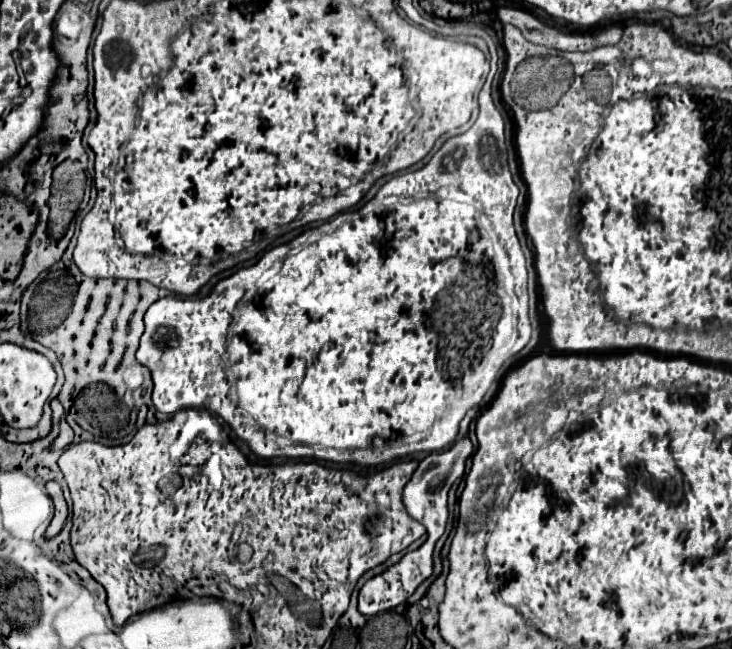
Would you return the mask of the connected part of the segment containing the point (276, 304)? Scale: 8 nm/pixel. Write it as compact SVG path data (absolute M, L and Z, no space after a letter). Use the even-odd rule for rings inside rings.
M490 55L490 71L480 91L480 115L476 123L466 133L446 139L446 143L422 169L396 175L386 181L380 187L378 197L370 199L360 211L342 213L334 221L328 221L316 229L308 229L306 243L304 232L288 244L284 243L267 251L256 265L238 268L230 277L220 279L210 295L200 299L184 299L172 295L150 305L144 315L146 331L140 339L136 359L152 373L152 403L158 413L174 415L180 409L206 409L222 417L230 425L234 435L244 441L256 457L262 459L306 457L340 464L354 463L358 467L376 467L380 463L388 463L420 451L442 451L456 441L460 421L472 407L482 403L502 363L514 357L530 341L526 293L528 269L512 225L518 187L512 181L506 161L504 121L492 99L492 82L498 69L498 58L494 61L493 56L495 55ZM386 191L406 195L406 199L402 201L406 205L402 205L396 197L384 199L384 195L388 195ZM394 217L402 217L404 223L392 233L388 227L392 225ZM268 263L280 263L280 269L276 273L268 273Z

